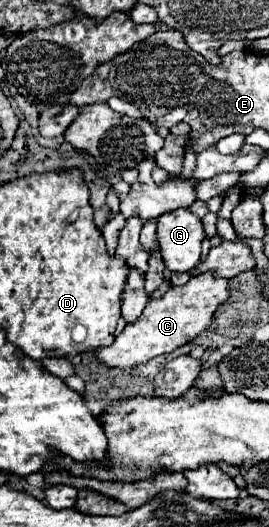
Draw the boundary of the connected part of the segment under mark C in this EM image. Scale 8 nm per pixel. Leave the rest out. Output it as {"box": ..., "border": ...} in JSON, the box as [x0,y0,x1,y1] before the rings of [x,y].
{"box":[96,272,230,368],"border":[[[210,272],[192,276],[184,286],[170,286],[164,298],[150,300],[140,320],[136,324],[126,324],[124,332],[114,340],[114,344],[98,348],[96,356],[106,366],[130,368],[136,364],[144,364],[154,356],[174,352],[176,348],[192,342],[202,330],[206,330],[212,322],[216,308],[228,298],[230,298],[228,280],[218,278]]]}

